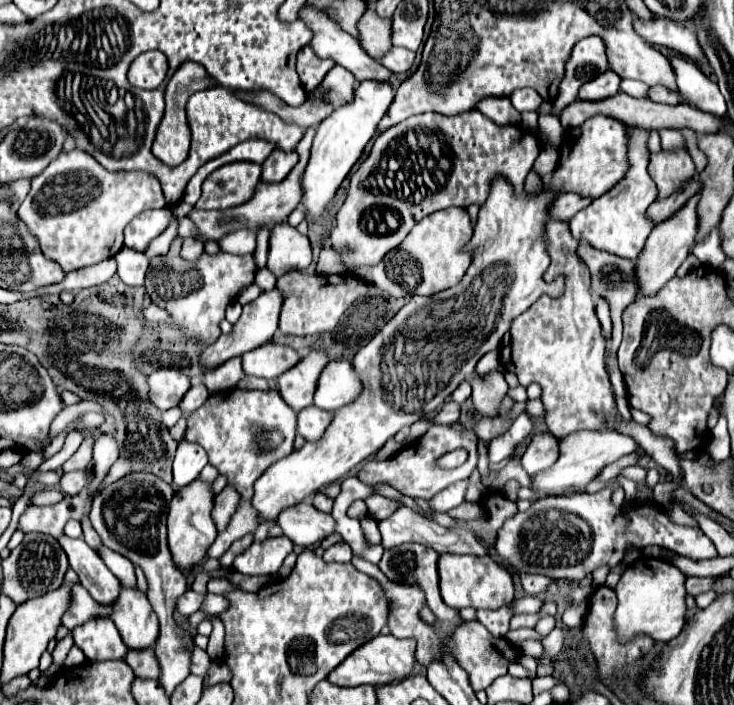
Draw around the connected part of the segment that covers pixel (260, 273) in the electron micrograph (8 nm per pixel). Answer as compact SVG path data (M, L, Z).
M267 268L257 270L257 274L255 274L255 284L257 284L263 292L273 290L273 288L275 288L275 280L277 280L277 278L275 278L271 272L267 272Z

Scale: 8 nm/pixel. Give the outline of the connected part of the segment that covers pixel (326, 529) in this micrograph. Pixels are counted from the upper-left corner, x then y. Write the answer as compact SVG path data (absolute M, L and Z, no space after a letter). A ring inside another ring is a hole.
M303 502L295 504L279 514L277 524L281 526L283 534L291 538L297 546L315 546L317 542L325 540L335 532L335 520L331 514L319 512L313 504Z

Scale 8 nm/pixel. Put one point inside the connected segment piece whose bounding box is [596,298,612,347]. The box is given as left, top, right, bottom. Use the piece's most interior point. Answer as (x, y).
(603, 311)

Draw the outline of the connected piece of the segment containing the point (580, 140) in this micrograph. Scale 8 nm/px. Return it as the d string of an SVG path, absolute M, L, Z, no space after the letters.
M593 116L585 120L579 128L565 132L563 144L559 148L559 164L553 172L555 184L561 182L563 192L579 192L581 196L603 196L615 184L623 180L629 170L629 130L623 122L607 116Z

